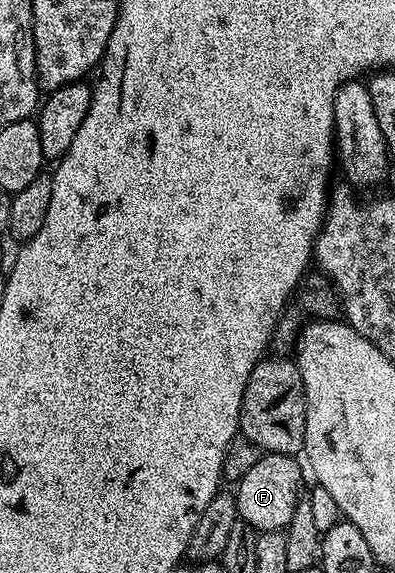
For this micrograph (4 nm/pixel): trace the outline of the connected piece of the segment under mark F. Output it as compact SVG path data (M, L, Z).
M261 454L239 482L235 484L236 508L243 522L250 524L258 533L261 531L284 531L294 517L300 491L300 467L290 455Z

